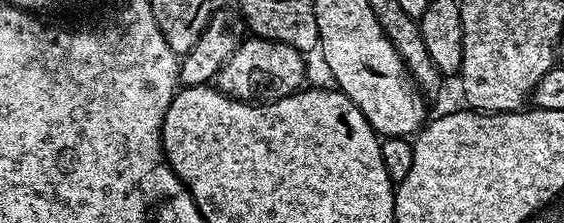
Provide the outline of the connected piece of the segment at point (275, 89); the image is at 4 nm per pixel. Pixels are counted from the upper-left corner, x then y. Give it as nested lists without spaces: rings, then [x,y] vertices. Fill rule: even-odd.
[[[252,35],[244,39],[243,43],[237,46],[235,53],[224,62],[213,84],[233,100],[270,104],[272,100],[291,96],[304,87],[307,64],[303,60],[306,60],[304,53],[285,42]]]

